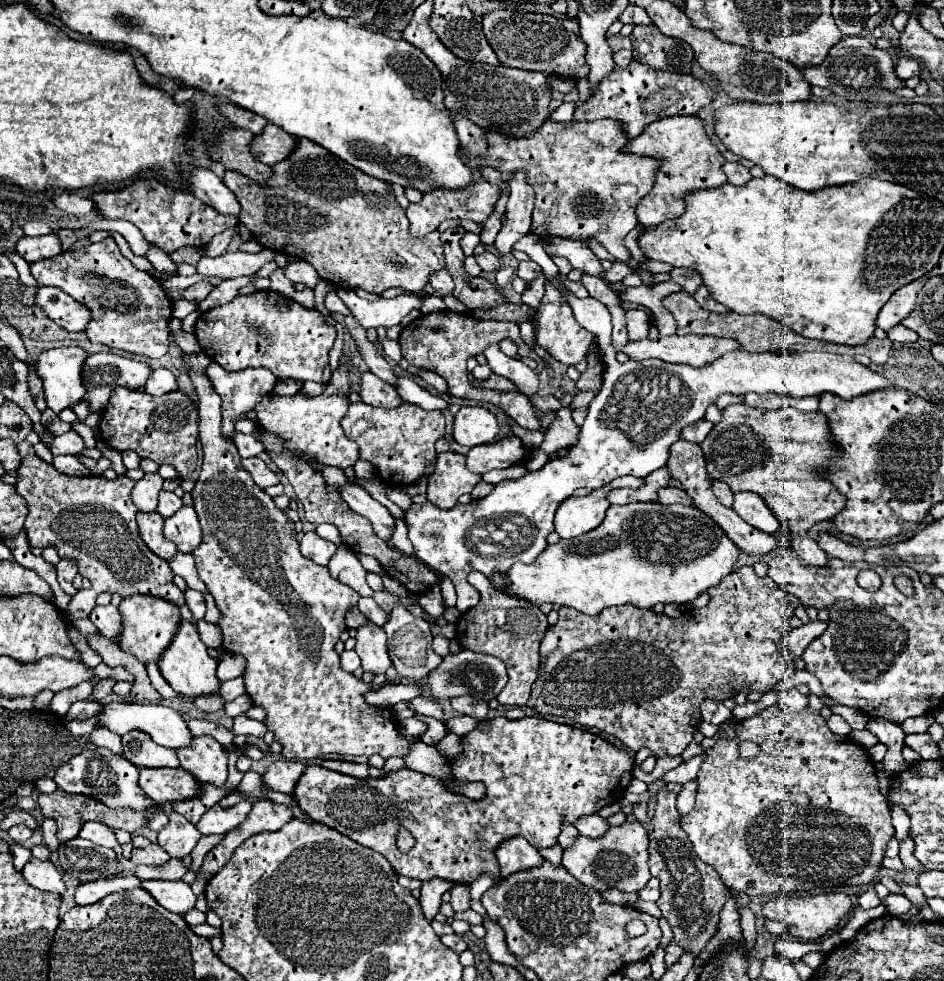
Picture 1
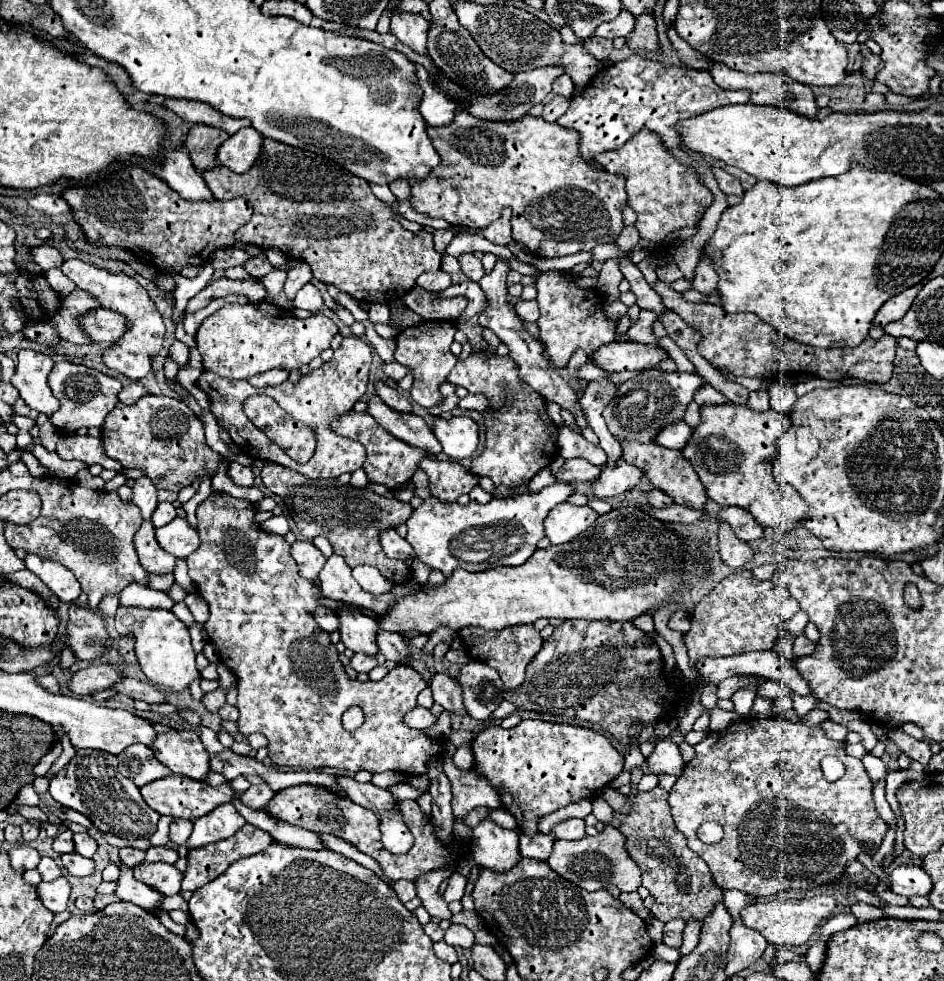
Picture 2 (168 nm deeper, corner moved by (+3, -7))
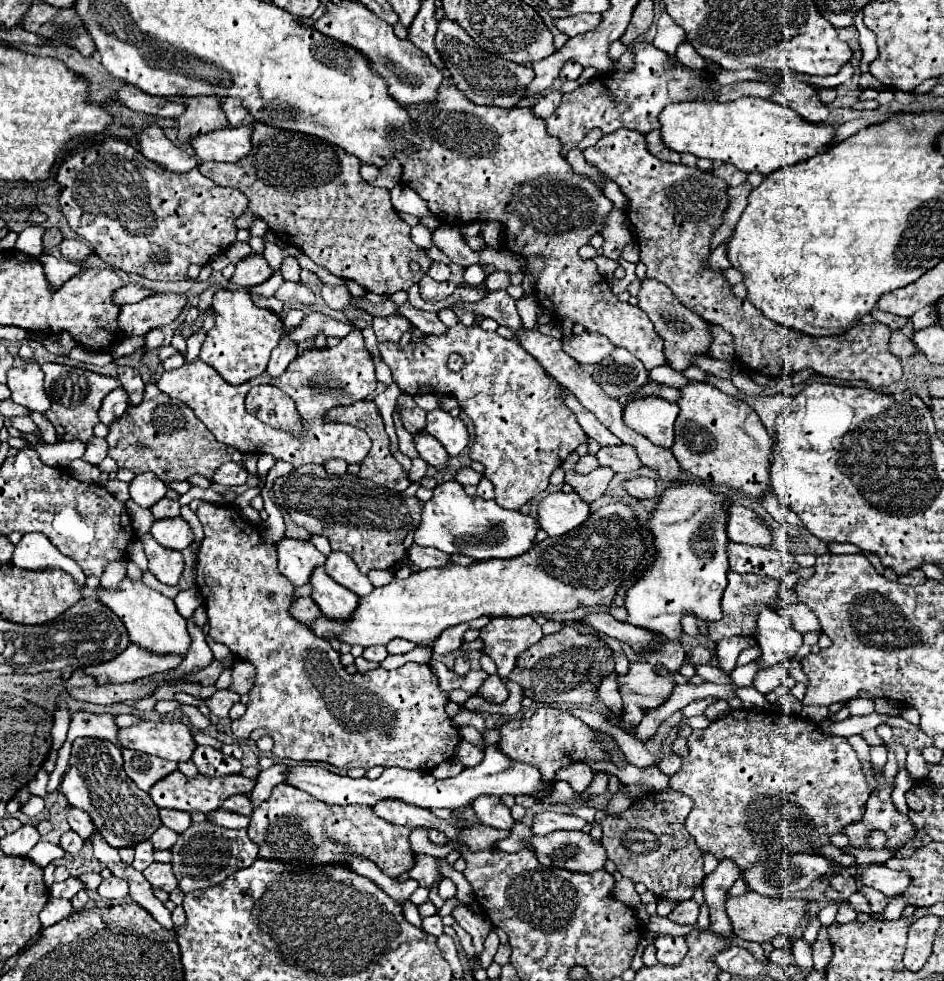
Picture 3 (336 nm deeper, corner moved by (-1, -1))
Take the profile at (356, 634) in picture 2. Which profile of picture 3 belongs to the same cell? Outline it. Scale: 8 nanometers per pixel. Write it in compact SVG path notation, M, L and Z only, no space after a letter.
M324 567L316 569L314 575L310 577L312 583L312 597L318 603L318 607L322 607L322 613L326 619L332 621L346 621L354 615L354 611L358 609L358 595L354 595L352 591L346 591L346 587L334 583Z

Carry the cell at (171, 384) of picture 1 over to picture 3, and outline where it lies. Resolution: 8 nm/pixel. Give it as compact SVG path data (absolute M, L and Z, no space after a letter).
M118 387L118 389L114 389L112 393L106 395L106 399L102 401L102 407L100 407L98 415L100 415L100 421L104 425L110 425L112 417L122 415L126 409L128 409L128 393L122 387Z

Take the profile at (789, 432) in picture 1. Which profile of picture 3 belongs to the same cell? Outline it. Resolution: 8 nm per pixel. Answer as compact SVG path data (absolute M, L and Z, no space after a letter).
M688 383L680 391L680 415L676 419L676 441L672 447L680 467L706 483L724 485L750 499L762 501L764 495L772 491L772 439L758 413L742 399L724 395L710 383Z

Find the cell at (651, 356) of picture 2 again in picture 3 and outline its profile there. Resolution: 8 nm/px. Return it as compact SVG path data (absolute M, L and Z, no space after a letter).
M582 333L582 335L574 335L570 343L562 345L562 349L582 365L596 365L602 359L610 357L616 347L602 335Z

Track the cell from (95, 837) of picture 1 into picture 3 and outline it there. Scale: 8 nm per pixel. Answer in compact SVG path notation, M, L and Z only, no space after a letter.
M68 807L68 823L70 823L70 827L72 827L84 841L88 841L90 835L94 833L94 823L92 823L92 819L86 815L86 811L82 811L82 809Z

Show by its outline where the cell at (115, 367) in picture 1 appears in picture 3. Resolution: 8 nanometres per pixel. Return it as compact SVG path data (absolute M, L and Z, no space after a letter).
M42 363L44 371L44 387L52 397L52 407L48 411L48 419L56 427L58 439L60 441L86 441L92 435L94 425L100 421L98 411L102 405L102 399L116 389L120 383L114 377L100 375L94 371L86 371L80 367L68 367L68 365L58 365L58 363Z

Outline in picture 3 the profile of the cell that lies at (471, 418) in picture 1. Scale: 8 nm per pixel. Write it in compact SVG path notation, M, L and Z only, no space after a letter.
M434 409L428 413L426 431L440 439L440 443L452 457L462 453L470 443L470 435L464 421L460 417L452 417L448 411L442 409Z

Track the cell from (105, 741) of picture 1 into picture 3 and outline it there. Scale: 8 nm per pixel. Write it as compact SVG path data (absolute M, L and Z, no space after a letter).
M31 796L28 803L21 808L21 811L28 816L36 816L45 809L44 798Z

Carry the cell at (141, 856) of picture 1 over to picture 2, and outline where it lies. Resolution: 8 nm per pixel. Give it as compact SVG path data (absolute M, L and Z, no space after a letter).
M142 863L134 869L134 877L162 895L180 893L182 873L168 863Z

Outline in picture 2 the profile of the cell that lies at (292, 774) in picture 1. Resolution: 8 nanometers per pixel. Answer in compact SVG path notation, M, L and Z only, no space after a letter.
M258 783L258 785L250 785L246 793L240 795L240 801L252 811L258 811L270 801L270 797L274 797L274 791L266 783Z

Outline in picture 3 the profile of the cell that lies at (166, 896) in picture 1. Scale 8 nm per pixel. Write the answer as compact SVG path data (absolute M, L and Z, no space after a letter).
M118 877L104 879L102 885L98 887L98 893L106 899L124 899L128 895L128 883Z

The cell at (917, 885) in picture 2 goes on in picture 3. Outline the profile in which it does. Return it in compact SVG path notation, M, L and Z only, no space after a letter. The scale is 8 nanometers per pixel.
M870 865L866 871L862 871L862 879L866 885L882 891L886 897L904 893L912 883L906 871L892 871L886 865Z

